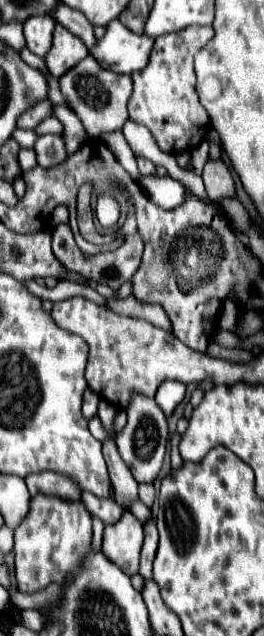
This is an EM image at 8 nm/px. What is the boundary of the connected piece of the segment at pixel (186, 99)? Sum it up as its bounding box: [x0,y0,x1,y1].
[128,26,212,152]

